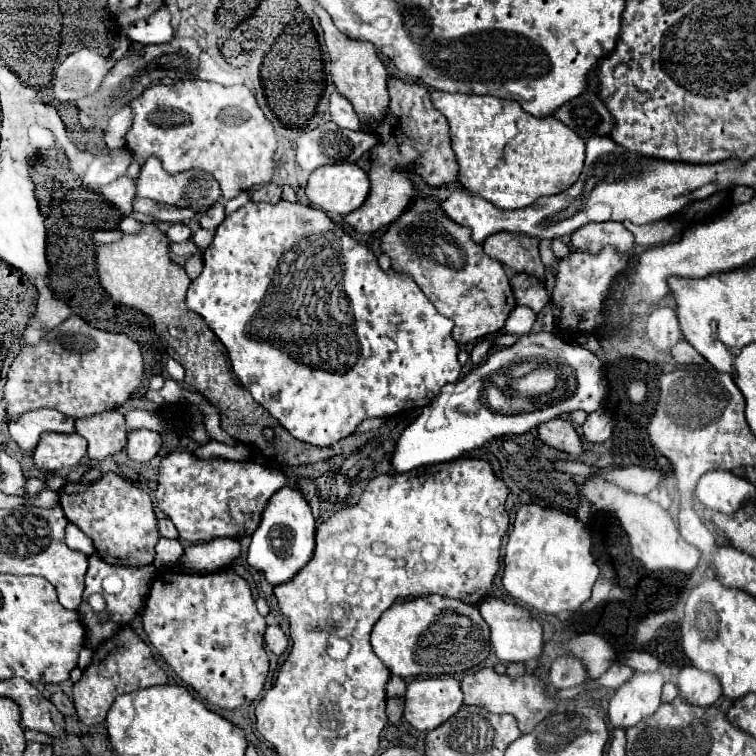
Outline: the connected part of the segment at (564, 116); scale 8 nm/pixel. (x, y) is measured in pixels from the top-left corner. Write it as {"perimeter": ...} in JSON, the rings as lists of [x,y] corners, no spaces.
{"perimeter":[[[586,89],[582,95],[566,101],[562,107],[558,107],[552,117],[568,125],[572,131],[576,131],[582,139],[590,135],[608,135],[612,129],[612,115],[604,107],[604,103],[596,97],[594,91]]]}

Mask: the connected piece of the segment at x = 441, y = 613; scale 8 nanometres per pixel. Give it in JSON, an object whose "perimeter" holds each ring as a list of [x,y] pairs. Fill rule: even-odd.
{"perimeter":[[[440,595],[418,597],[404,603],[394,603],[388,611],[382,613],[378,623],[372,629],[372,649],[378,659],[390,669],[392,675],[402,679],[408,677],[440,677],[440,675],[464,675],[468,669],[480,665],[490,653],[490,631],[486,621],[482,619],[478,607],[466,605],[456,599],[444,599]]]}

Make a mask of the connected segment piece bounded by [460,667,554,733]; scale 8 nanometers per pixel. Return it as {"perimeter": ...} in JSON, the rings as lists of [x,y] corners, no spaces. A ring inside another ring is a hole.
{"perimeter":[[[484,667],[480,671],[468,673],[460,685],[464,693],[464,705],[478,705],[490,713],[510,713],[518,719],[522,733],[530,733],[536,723],[540,723],[554,709],[552,699],[544,693],[544,683],[534,675],[510,679],[506,675],[498,675],[492,667]]]}

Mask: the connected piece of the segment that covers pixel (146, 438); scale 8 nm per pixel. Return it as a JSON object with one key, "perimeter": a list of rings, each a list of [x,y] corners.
{"perimeter":[[[136,429],[128,433],[128,443],[126,443],[126,453],[132,461],[146,463],[150,461],[162,445],[162,439],[156,431],[150,429]]]}

